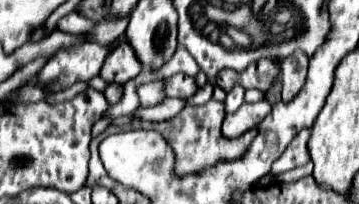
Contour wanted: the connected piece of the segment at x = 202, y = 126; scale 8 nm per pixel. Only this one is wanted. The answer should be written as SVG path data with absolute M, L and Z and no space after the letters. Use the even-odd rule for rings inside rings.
M211 100L209 104L203 104L203 106L185 106L169 122L135 122L135 124L131 124L131 128L159 130L163 134L163 138L167 140L167 144L171 146L171 150L175 152L175 174L185 176L185 174L195 174L195 172L201 172L205 168L217 166L219 162L237 160L247 152L249 144L257 136L257 128L245 132L239 138L227 140L227 138L221 136L223 116L225 116L223 104L217 102L217 100Z

